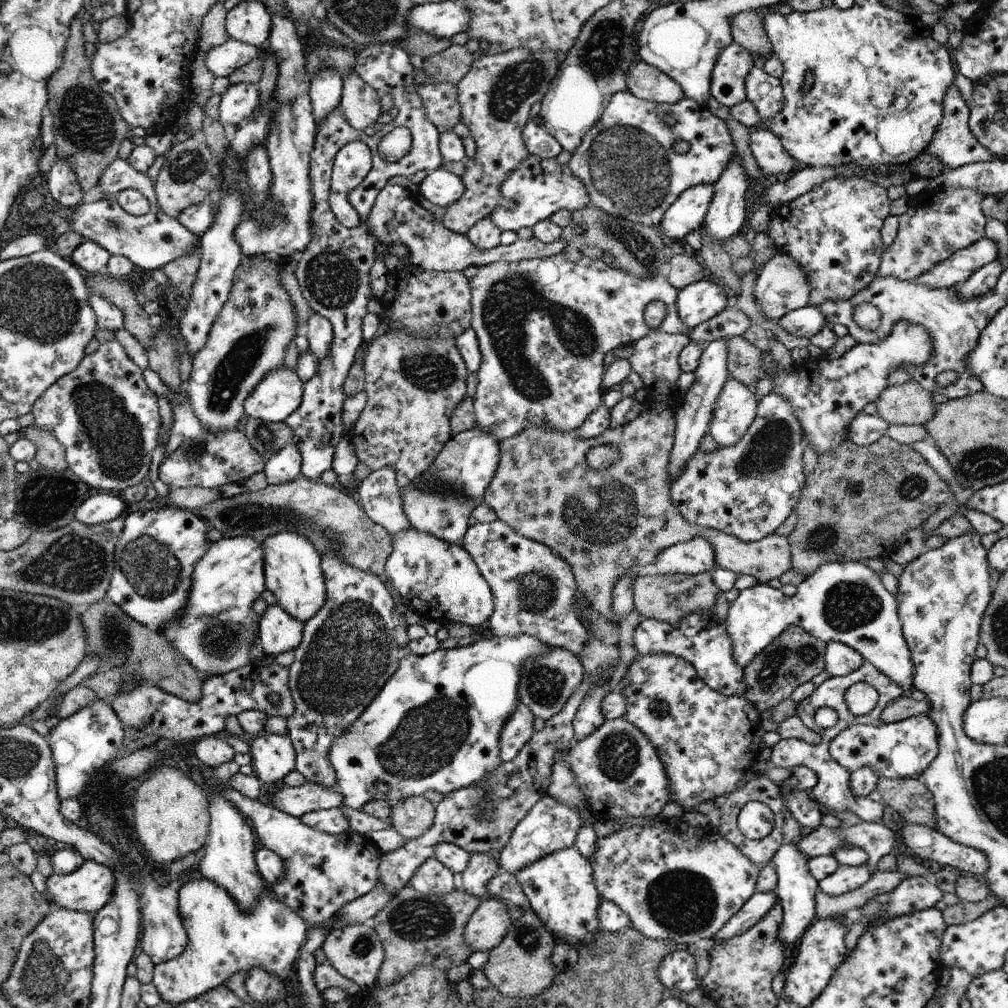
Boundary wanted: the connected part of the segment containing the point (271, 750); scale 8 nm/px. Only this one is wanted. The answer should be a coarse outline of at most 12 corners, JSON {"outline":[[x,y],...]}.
{"outline":[[259,734],[249,745],[262,786],[286,781],[298,754],[288,734]]}

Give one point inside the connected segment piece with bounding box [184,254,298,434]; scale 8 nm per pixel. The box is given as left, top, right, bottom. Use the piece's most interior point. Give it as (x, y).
(249, 339)

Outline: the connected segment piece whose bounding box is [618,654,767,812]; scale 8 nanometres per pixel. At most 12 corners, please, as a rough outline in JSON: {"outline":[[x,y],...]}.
{"outline":[[638,654],[623,719],[684,812],[738,789],[760,713],[672,654]]}

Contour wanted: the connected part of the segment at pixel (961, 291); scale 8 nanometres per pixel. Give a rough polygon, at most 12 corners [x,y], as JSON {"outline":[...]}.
{"outline":[[989,262],[956,285],[960,300],[994,290],[1002,271]]}

